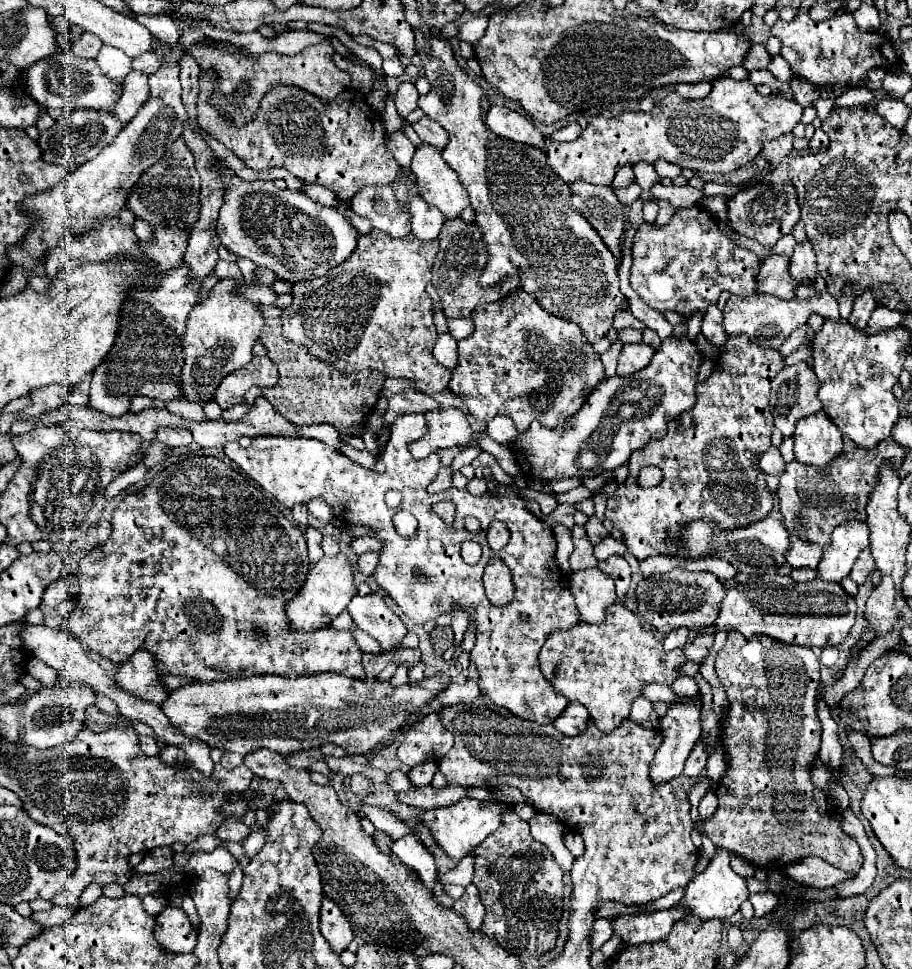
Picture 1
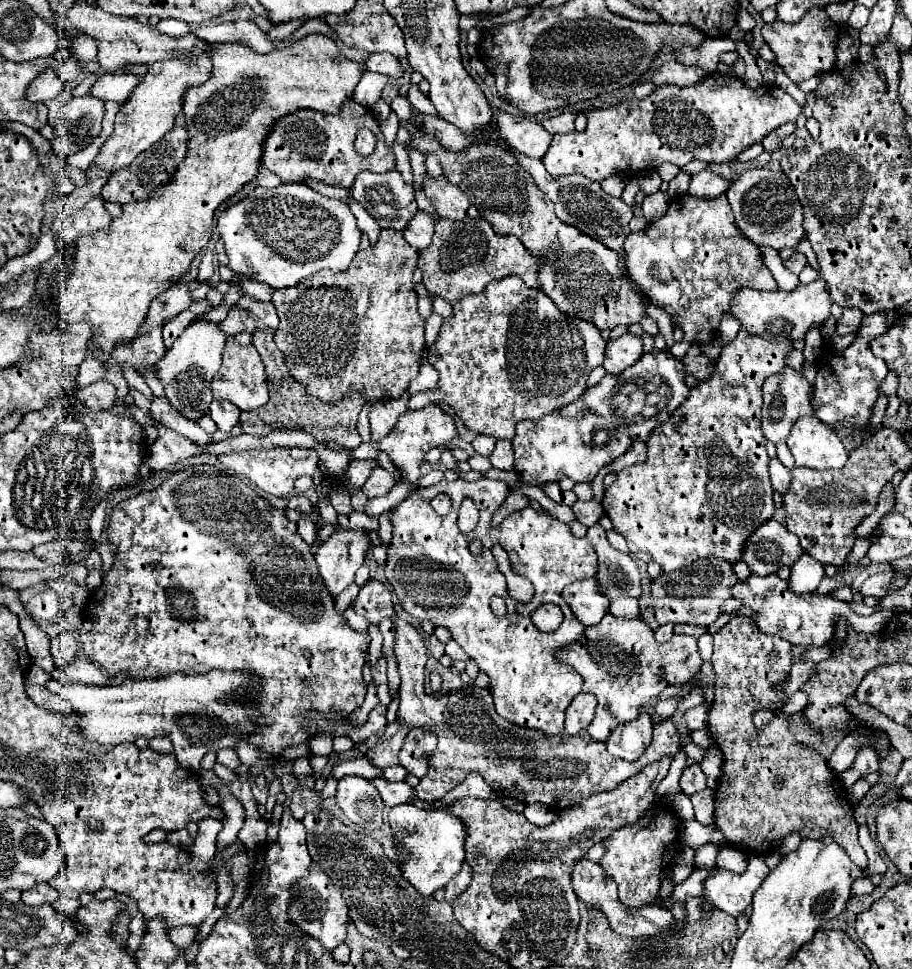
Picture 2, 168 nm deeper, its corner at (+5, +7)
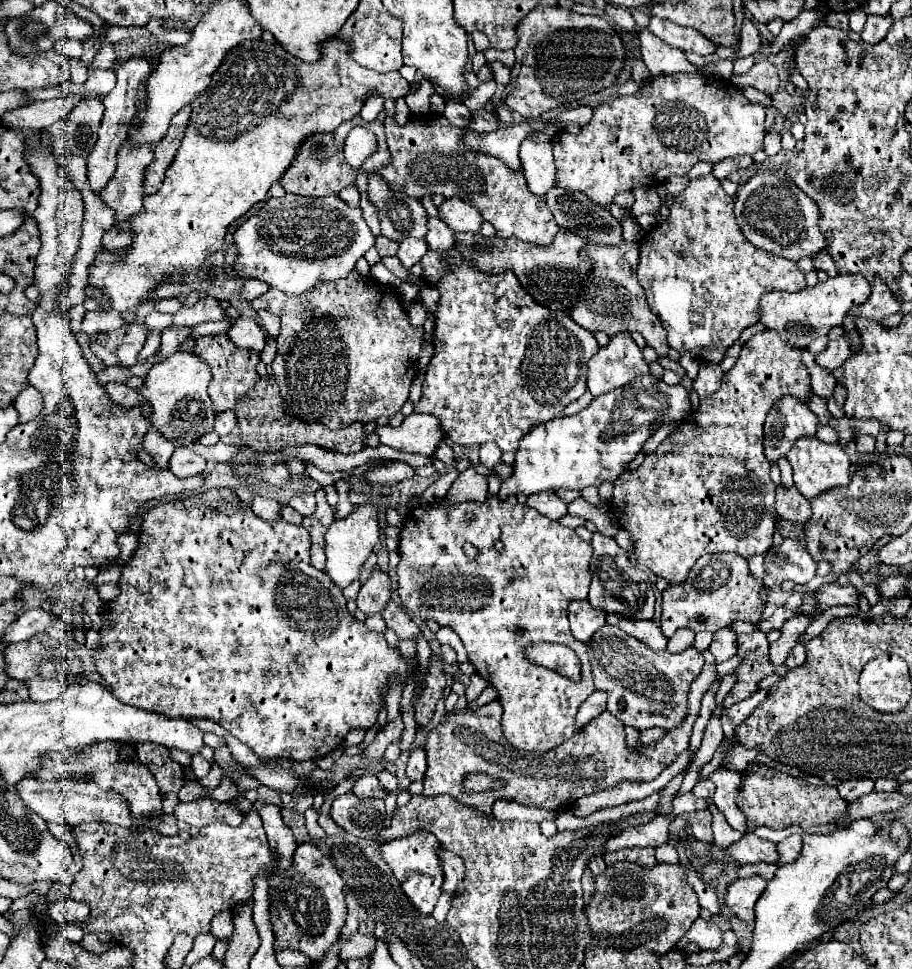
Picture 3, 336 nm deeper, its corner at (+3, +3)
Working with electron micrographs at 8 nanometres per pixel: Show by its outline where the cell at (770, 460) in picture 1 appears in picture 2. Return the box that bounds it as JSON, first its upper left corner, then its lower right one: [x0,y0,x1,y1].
[769,458,791,494]

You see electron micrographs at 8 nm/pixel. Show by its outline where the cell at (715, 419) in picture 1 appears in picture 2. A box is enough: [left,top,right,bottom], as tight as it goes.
[603,330,793,572]

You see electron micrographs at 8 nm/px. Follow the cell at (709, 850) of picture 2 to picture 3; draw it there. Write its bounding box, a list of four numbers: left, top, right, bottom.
[725,832,777,864]

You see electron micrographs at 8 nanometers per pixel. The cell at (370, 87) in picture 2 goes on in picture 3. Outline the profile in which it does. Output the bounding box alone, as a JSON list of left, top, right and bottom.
[361,94,385,120]

